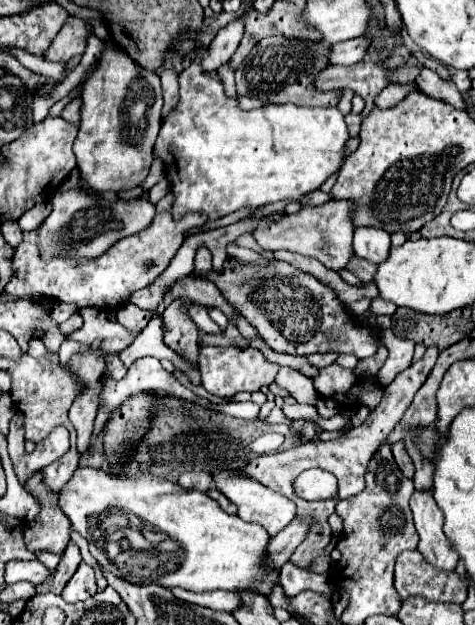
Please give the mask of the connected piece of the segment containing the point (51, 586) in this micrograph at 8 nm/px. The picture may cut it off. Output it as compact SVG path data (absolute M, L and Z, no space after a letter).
M69 543L61 561L59 561L59 567L57 567L55 575L49 581L37 585L37 593L55 593L55 595L59 595L63 591L63 587L69 583L69 579L73 577L73 573L77 571L79 563L81 563L79 547L75 543Z

